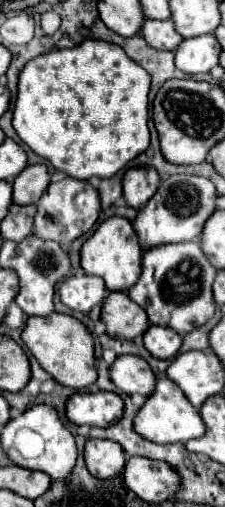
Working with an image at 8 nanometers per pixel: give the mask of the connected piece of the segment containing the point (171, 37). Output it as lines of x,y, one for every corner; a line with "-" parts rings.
147,20
143,24
143,36
147,40
147,44
151,44
157,50
177,50
177,48
161,48
161,46
179,46
179,42
183,40
177,30
175,24
171,20

